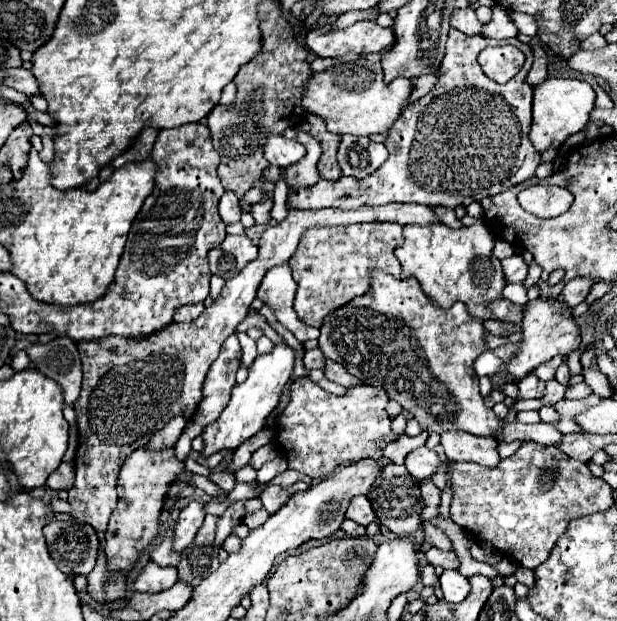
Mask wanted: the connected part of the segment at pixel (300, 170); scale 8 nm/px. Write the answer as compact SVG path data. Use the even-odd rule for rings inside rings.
M297 132L297 140L307 148L305 158L299 164L293 164L285 170L285 182L289 184L291 190L299 188L309 188L319 182L319 174L315 172L315 164L321 156L321 146L317 140L313 140L307 132Z

